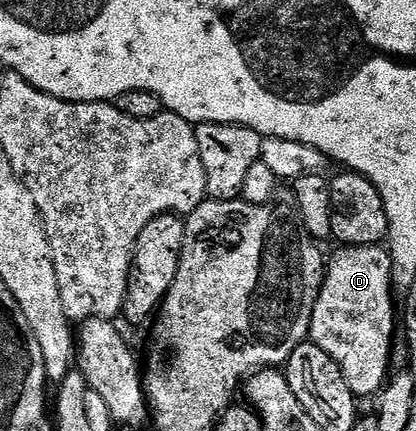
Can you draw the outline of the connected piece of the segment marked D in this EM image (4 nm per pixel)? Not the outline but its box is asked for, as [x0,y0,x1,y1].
[309,244,397,398]

